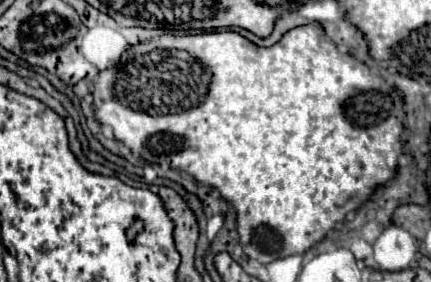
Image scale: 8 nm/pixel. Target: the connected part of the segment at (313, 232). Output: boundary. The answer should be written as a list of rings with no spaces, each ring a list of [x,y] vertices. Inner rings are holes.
[[[319,23],[295,27],[287,31],[273,47],[257,47],[249,39],[241,37],[231,30],[199,33],[199,35],[161,35],[145,43],[129,45],[123,53],[119,65],[111,69],[99,71],[99,77],[93,85],[93,103],[95,103],[95,119],[101,125],[109,125],[117,141],[125,143],[133,153],[139,153],[149,163],[169,163],[171,169],[179,169],[195,177],[197,181],[217,189],[221,197],[233,205],[237,213],[237,233],[243,253],[249,259],[255,259],[263,265],[287,257],[287,255],[303,255],[315,243],[319,243],[327,231],[333,229],[337,221],[345,219],[345,213],[355,211],[361,203],[369,199],[375,187],[393,179],[397,171],[397,157],[401,155],[401,121],[405,117],[401,95],[391,89],[383,77],[371,73],[371,69],[357,61],[349,53],[339,53],[335,43],[331,43]]]

